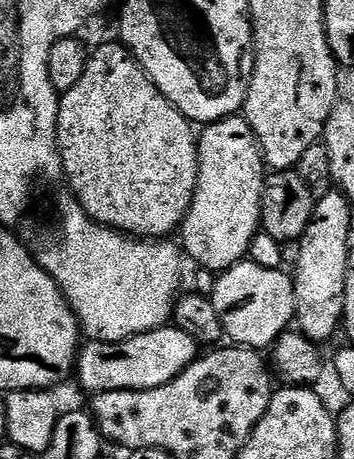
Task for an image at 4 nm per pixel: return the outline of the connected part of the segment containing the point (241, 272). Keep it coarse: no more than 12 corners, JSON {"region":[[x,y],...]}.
{"region":[[250,260],[215,279],[224,335],[260,352],[295,322],[286,269]]}

